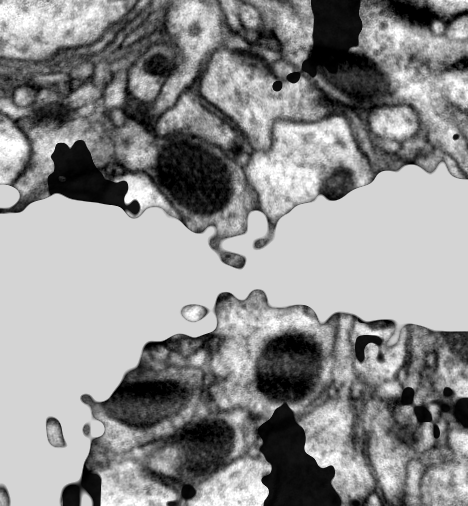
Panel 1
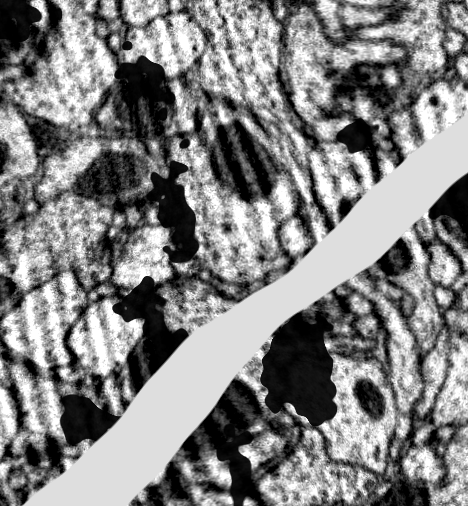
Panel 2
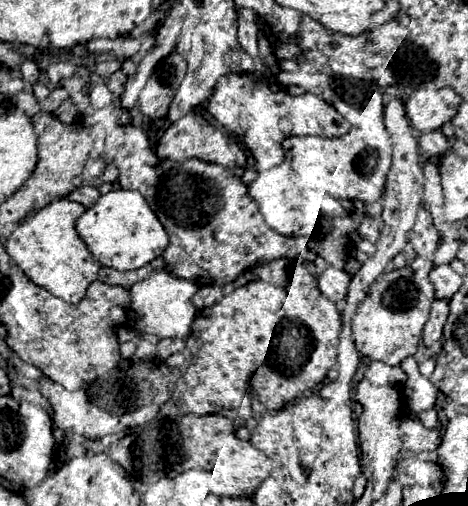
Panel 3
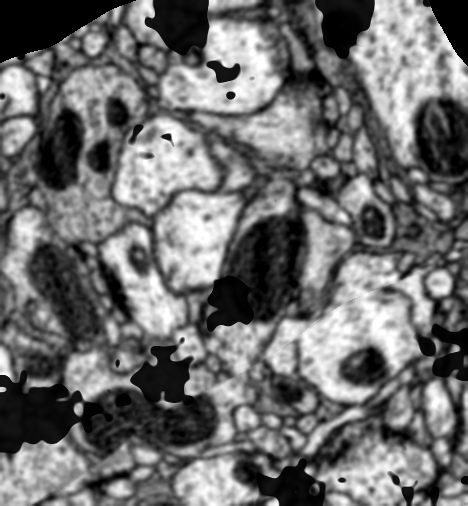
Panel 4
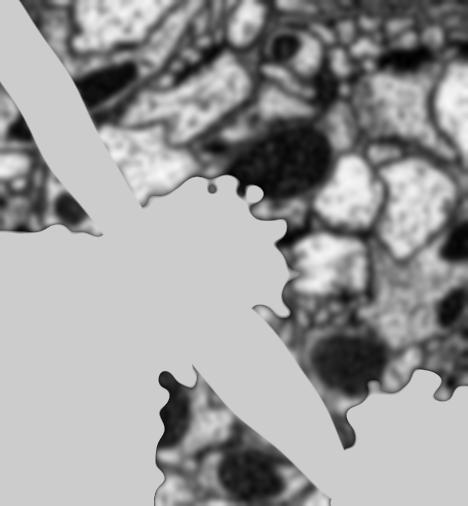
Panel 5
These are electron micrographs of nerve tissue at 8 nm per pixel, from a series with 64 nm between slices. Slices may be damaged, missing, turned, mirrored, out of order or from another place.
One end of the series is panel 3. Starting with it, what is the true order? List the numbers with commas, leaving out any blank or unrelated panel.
3, 2, 1, 5, 4

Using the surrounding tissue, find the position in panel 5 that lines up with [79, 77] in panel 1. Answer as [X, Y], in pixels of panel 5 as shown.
[373, 29]

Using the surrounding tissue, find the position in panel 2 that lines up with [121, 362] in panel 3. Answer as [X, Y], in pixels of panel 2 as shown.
[111, 205]

